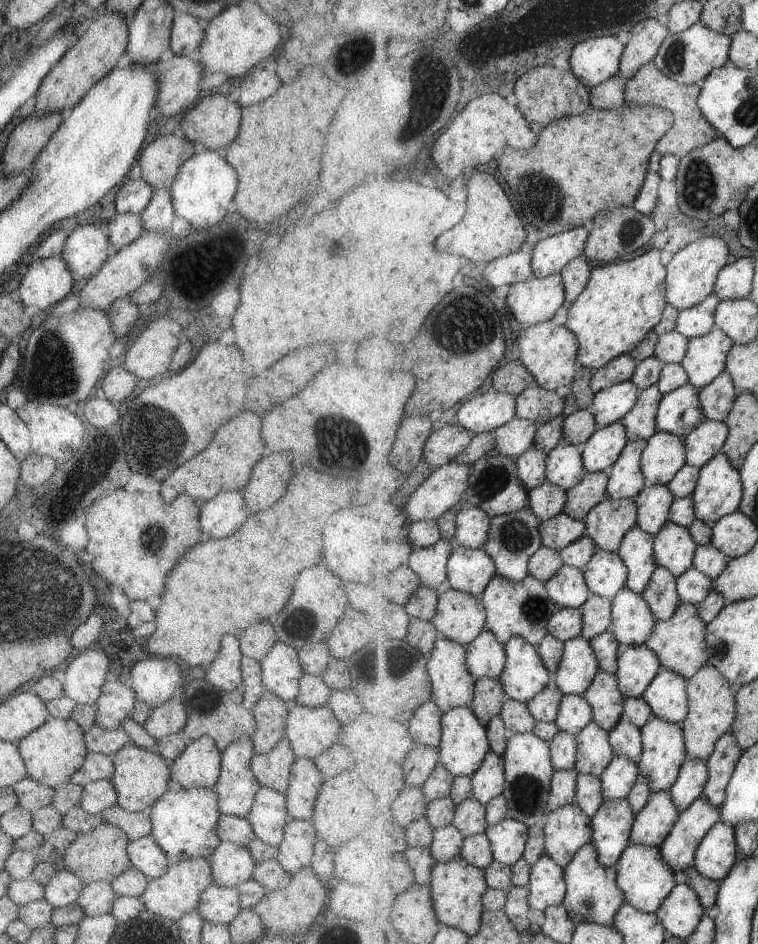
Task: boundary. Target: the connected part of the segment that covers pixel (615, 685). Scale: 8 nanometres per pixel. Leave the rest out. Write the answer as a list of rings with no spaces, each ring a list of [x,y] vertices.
[[[600,671],[584,695],[589,699],[594,710],[594,720],[605,730],[611,732],[624,716],[626,696],[621,690],[616,674]]]

